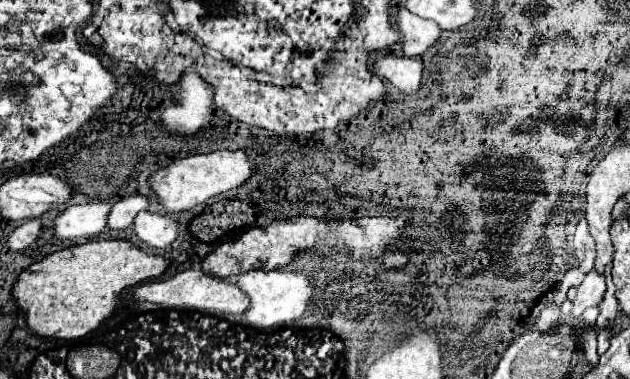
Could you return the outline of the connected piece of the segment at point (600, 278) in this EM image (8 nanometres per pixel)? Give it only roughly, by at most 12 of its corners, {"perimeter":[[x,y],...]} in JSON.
{"perimeter":[[590,271],[578,285],[572,317],[598,305],[606,291],[604,275]]}

